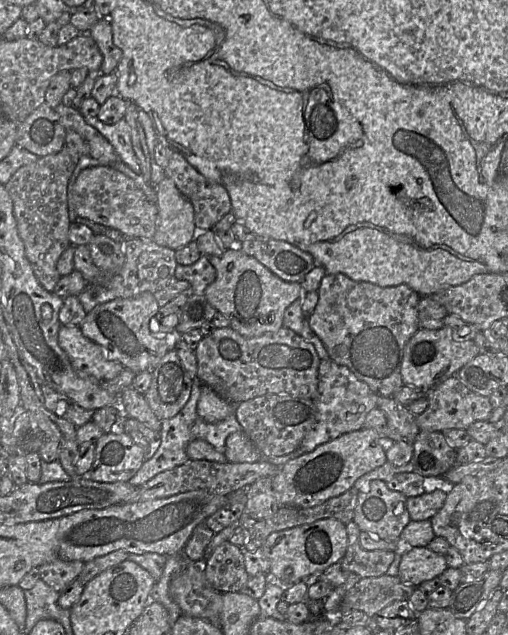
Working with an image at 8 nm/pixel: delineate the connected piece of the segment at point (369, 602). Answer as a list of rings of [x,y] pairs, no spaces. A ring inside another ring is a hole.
[[[387,574],[378,577],[360,578],[346,591],[339,613],[362,611],[373,618],[380,610],[396,601],[407,601],[414,587],[403,583],[398,576]]]

